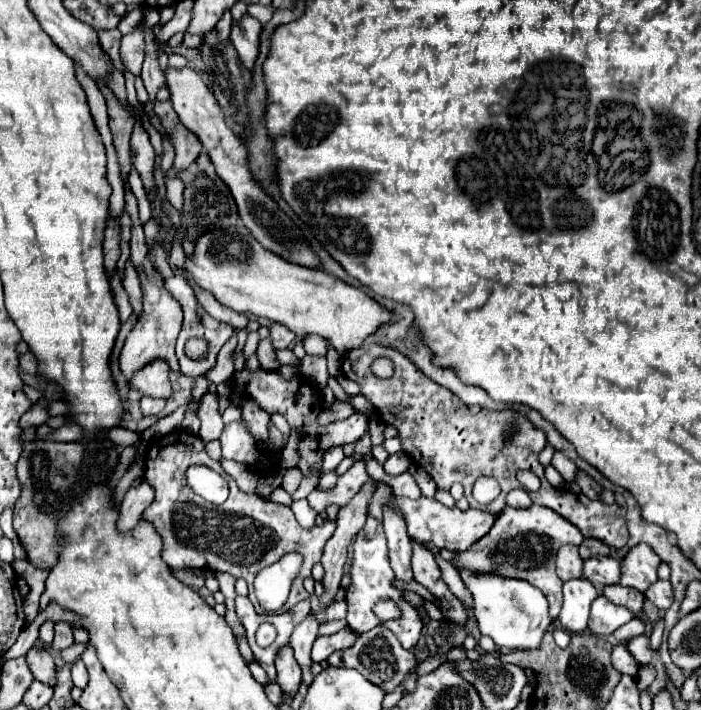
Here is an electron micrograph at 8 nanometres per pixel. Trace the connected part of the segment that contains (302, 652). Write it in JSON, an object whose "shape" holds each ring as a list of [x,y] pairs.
{"shape":[[[309,613],[293,631],[291,639],[289,639],[289,645],[293,647],[295,651],[295,659],[299,661],[301,669],[303,669],[303,681],[305,685],[311,685],[313,677],[311,677],[311,647],[313,647],[313,641],[317,639],[319,635],[319,621],[313,613]]]}

